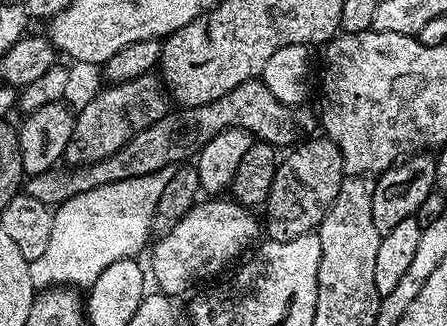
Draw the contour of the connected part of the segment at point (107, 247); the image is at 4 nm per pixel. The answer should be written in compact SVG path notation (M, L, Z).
M150 173L137 179L121 179L121 183L109 183L105 187L97 187L93 191L85 191L64 205L58 206L53 213L53 231L49 231L49 247L37 259L29 263L29 279L33 279L36 290L42 291L52 287L90 287L113 263L126 257L134 258L135 253L143 249L147 236L152 236L157 199L161 199L161 191L165 191L165 183L169 183L171 173Z

